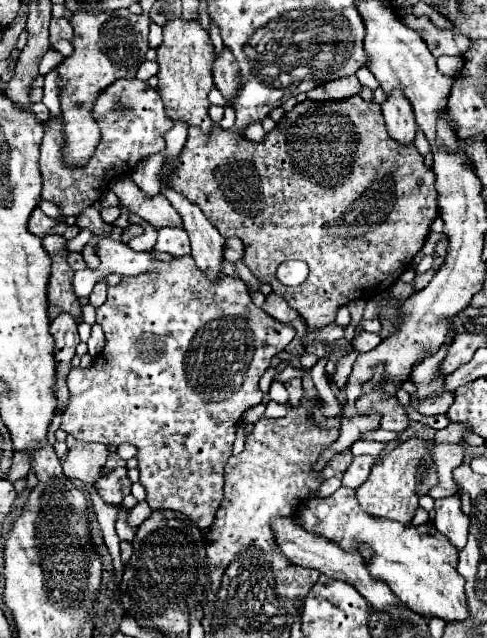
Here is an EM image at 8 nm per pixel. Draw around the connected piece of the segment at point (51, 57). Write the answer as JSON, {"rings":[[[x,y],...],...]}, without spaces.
{"rings":[[[49,50],[45,56],[43,56],[43,60],[41,60],[41,64],[39,64],[39,74],[47,74],[47,72],[51,72],[53,68],[57,68],[59,64],[61,64],[61,60],[63,60],[63,56],[59,54],[59,52],[55,52],[55,50]]]}

